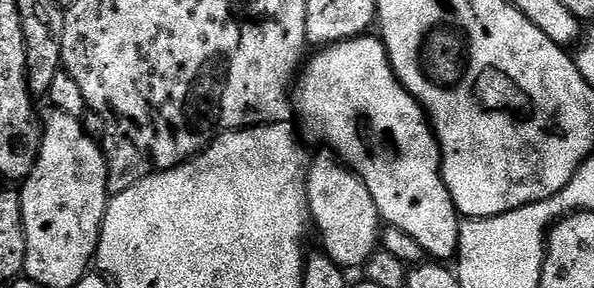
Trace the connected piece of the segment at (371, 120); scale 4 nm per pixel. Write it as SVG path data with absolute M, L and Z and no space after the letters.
M361 36L348 42L335 42L332 46L317 49L315 53L313 58L311 55L307 59L295 83L295 109L299 113L301 110L320 129L321 136L344 157L343 165L365 182L381 219L388 226L402 228L402 232L414 236L425 255L433 259L455 259L460 245L462 218L444 183L440 142L428 113L397 80L388 59L388 49L379 37Z

